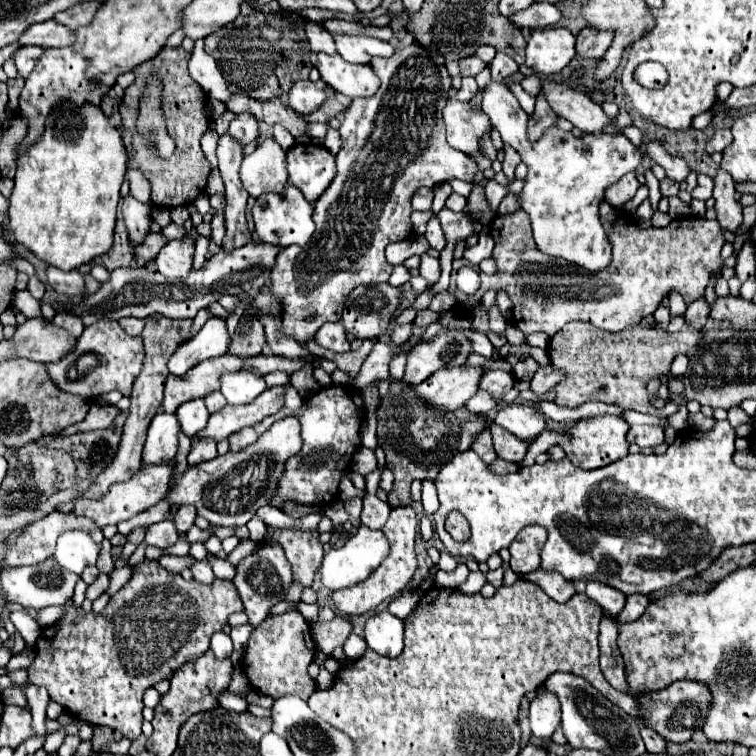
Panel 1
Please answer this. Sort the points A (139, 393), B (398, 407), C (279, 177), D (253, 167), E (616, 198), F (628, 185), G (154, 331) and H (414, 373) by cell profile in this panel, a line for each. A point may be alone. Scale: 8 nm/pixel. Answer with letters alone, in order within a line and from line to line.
A G
B
C D
E F
H

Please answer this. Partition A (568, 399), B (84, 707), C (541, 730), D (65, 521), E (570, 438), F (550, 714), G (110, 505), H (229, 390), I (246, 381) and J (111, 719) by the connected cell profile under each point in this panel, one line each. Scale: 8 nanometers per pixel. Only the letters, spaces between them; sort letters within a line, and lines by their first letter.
A
B J
C F
D
E
G
H I

